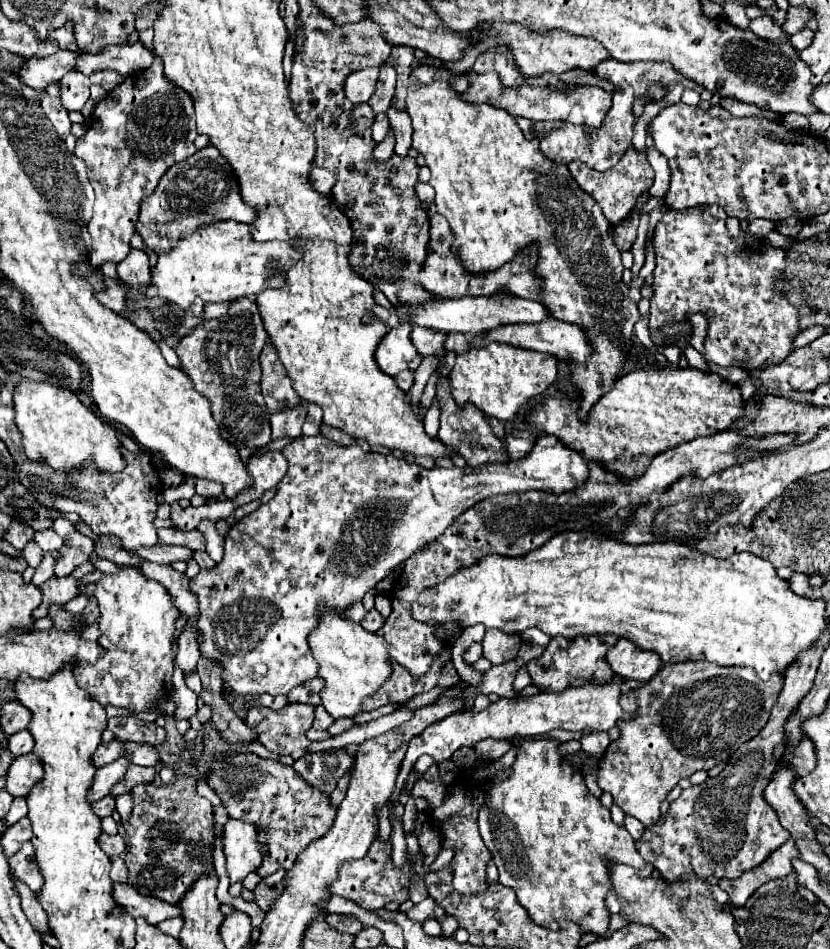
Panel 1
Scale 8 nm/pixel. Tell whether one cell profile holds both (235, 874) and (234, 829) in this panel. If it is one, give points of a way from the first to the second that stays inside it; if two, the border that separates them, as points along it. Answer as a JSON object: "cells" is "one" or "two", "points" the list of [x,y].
{"cells":"one","points":[[236,850]]}

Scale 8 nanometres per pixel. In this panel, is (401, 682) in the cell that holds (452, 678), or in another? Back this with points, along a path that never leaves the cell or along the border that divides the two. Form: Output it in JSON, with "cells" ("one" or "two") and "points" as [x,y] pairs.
{"cells":"two","points":[[437,685],[440,676],[440,671],[443,665],[443,660]]}

